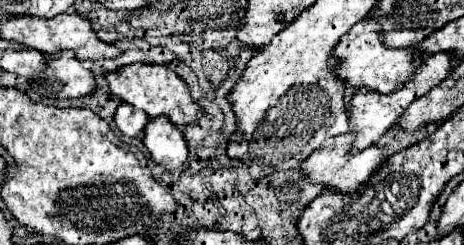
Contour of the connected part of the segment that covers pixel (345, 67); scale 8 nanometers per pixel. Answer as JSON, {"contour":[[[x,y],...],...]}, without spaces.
{"contour":[[[369,19],[359,21],[347,35],[341,37],[339,45],[333,49],[333,57],[339,59],[339,65],[333,69],[333,75],[345,81],[345,85],[357,89],[371,89],[381,95],[389,95],[399,85],[403,85],[417,69],[413,61],[419,61],[413,49],[387,49],[379,41],[379,25]]]}

